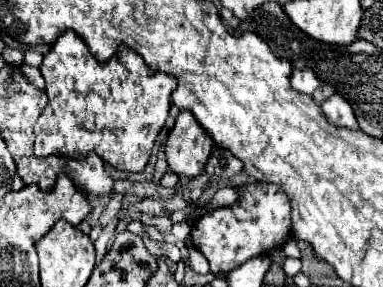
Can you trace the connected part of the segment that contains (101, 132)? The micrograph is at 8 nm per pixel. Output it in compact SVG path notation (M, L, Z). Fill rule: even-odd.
M74 31L62 33L40 65L46 81L48 105L40 113L34 133L34 153L38 157L86 157L94 151L120 171L144 171L156 135L164 127L170 111L176 79L146 67L142 57L124 43L108 61L98 61Z

